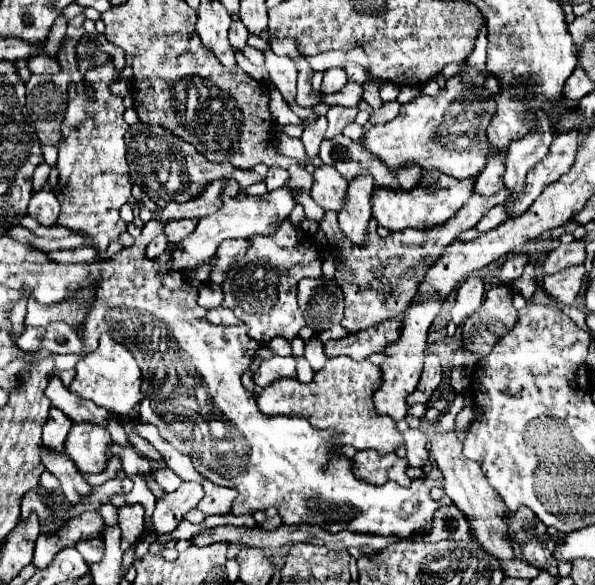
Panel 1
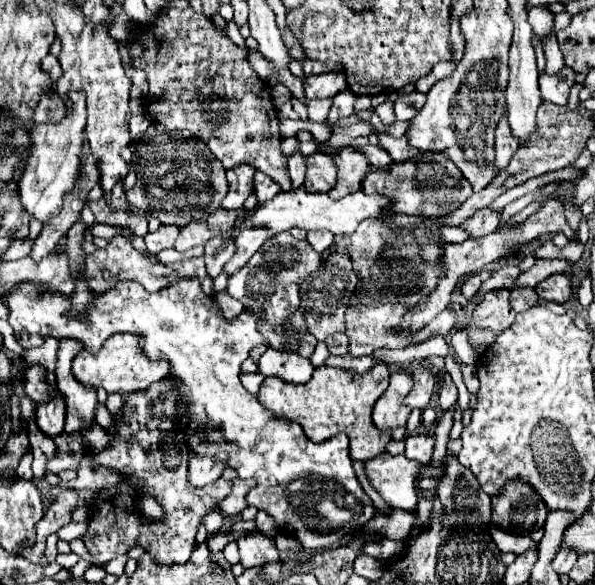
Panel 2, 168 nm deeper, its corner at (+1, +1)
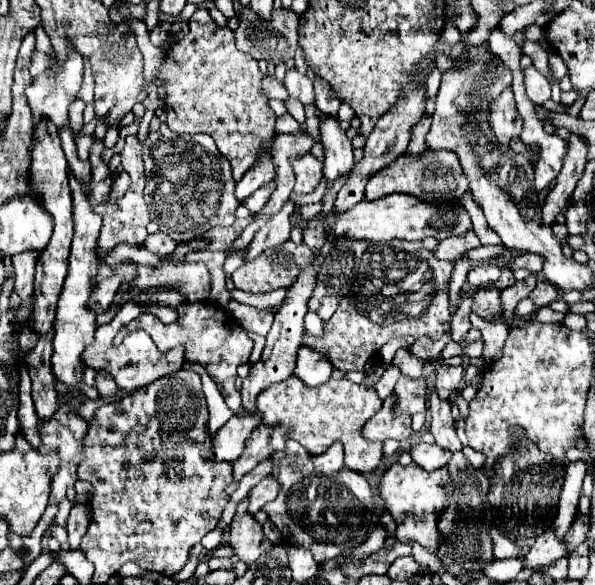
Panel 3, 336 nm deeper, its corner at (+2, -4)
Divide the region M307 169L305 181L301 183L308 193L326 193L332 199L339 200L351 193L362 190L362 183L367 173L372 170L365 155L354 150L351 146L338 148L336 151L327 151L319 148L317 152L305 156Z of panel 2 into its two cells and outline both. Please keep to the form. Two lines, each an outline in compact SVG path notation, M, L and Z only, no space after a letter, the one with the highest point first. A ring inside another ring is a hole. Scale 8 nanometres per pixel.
M346 146L333 151L333 158L338 169L337 185L329 191L329 197L339 200L362 190L363 180L372 170L367 157L351 146Z
M319 148L317 152L305 156L307 169L305 181L301 183L308 193L326 193L337 185L337 165L335 165L333 153L325 148Z

